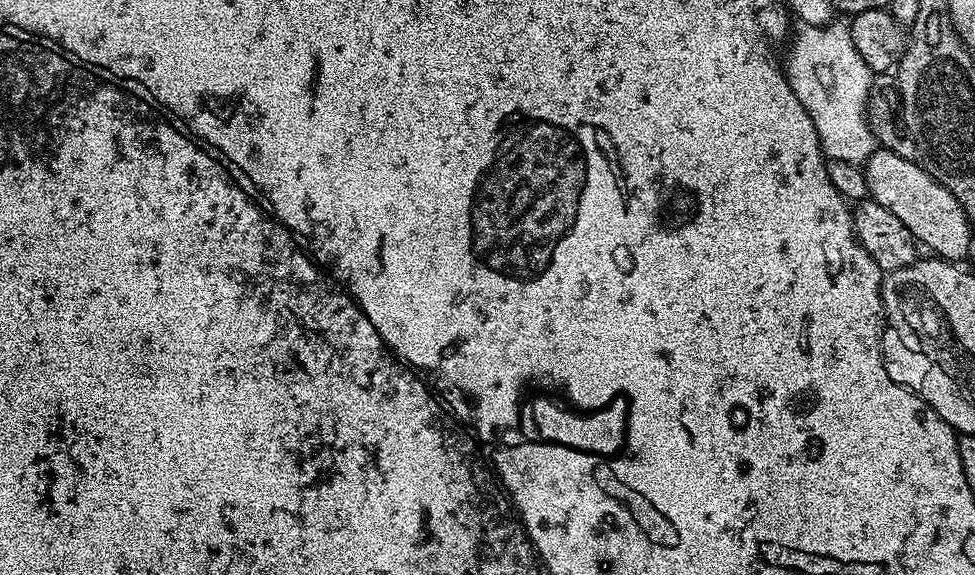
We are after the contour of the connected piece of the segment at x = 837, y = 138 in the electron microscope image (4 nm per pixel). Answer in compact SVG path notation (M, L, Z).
M839 22L827 26L804 24L797 32L795 29L787 48L788 81L798 102L802 102L810 114L814 130L818 130L825 157L861 166L867 164L878 147L869 121L869 97L874 92L874 73L866 66L862 54L858 54L851 27Z

